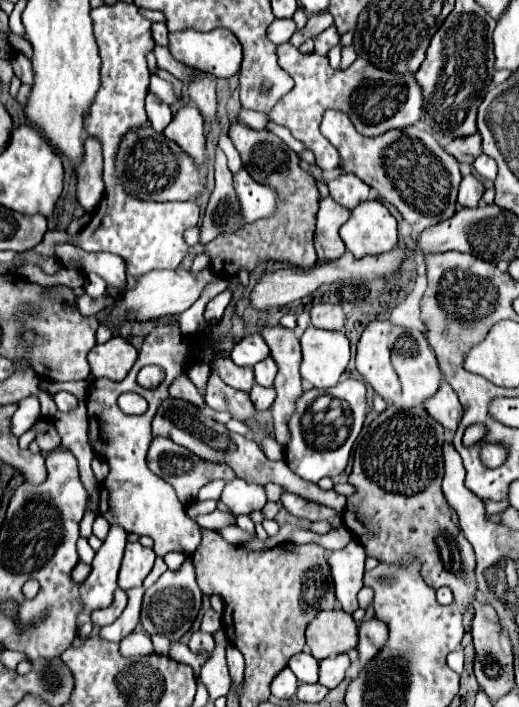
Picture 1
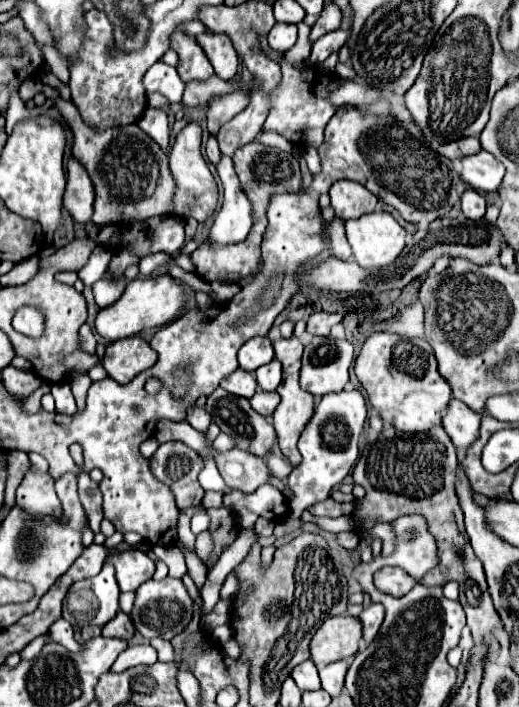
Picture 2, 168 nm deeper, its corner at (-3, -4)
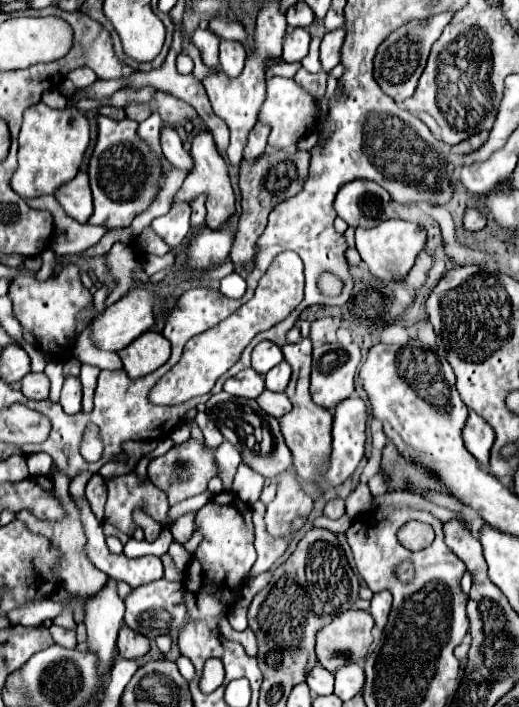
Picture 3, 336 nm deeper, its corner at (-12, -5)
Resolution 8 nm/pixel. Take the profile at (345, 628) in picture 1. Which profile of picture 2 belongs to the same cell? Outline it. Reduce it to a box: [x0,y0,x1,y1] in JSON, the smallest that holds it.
[311,616,361,668]

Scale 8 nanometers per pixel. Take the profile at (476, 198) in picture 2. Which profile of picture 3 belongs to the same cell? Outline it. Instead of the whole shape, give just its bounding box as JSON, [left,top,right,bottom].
[464,207,486,231]

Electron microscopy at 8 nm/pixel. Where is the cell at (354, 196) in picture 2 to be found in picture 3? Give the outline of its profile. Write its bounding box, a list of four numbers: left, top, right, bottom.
[334,181,390,227]

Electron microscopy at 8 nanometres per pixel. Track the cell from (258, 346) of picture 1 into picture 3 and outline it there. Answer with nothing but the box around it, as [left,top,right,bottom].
[252,341,284,375]

